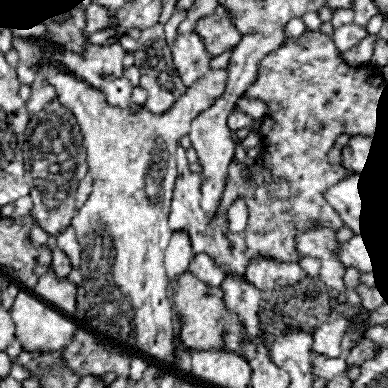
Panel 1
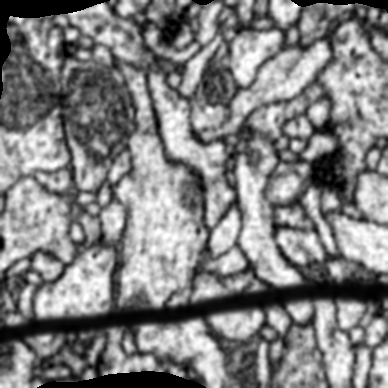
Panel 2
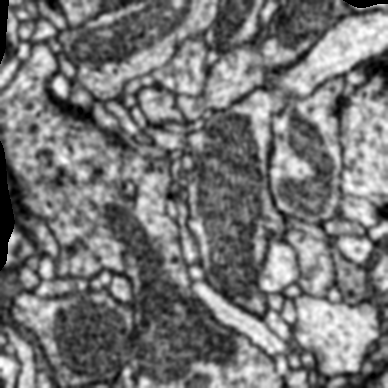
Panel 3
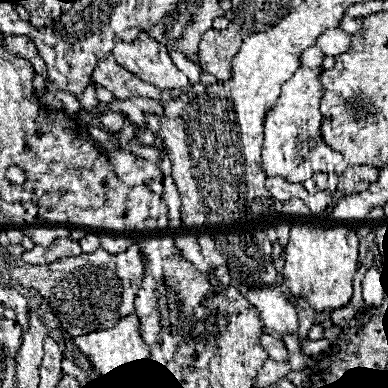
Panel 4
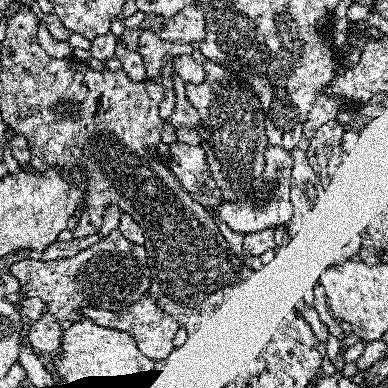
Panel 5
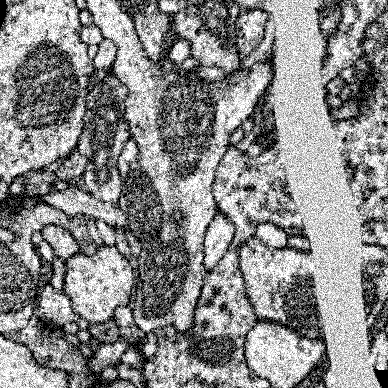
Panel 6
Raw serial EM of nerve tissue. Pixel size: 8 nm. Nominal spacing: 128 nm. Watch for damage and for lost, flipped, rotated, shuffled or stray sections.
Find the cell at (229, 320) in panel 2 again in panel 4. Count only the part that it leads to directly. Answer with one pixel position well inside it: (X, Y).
(119, 355)

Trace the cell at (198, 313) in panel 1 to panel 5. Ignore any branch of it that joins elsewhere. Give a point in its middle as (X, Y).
(108, 275)

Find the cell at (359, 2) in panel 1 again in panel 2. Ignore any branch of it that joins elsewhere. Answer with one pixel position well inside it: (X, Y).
(387, 17)

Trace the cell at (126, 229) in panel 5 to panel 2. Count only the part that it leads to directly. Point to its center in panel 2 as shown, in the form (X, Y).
(232, 263)

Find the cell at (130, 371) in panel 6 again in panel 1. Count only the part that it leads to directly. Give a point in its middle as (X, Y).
(46, 366)

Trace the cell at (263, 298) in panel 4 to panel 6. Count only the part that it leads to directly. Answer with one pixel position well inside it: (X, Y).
(107, 355)

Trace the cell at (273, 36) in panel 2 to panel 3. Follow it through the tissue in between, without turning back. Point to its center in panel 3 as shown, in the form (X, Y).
(185, 74)

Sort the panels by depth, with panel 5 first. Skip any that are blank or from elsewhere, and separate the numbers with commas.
5, 3, 4, 6, 1, 2

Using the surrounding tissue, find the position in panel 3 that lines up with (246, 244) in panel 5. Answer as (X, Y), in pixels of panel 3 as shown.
(234, 307)

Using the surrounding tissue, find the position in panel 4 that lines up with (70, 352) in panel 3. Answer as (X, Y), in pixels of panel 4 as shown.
(68, 309)

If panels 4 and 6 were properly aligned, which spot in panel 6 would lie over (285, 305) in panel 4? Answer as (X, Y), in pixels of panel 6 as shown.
(130, 322)

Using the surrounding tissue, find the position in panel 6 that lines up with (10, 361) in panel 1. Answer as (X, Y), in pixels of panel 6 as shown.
(63, 324)

